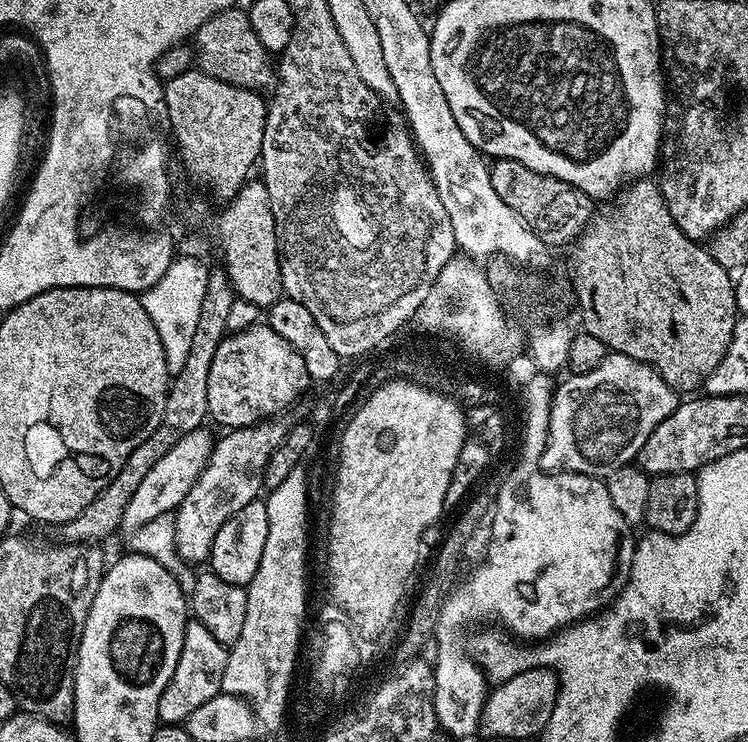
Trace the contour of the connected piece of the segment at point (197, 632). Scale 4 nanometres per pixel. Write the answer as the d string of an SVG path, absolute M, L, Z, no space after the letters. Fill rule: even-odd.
M189 622L184 631L182 654L178 658L178 666L174 666L174 674L162 690L162 698L158 698L159 723L183 725L184 720L202 706L202 702L210 702L210 698L221 695L222 670L226 670L228 648L206 626Z

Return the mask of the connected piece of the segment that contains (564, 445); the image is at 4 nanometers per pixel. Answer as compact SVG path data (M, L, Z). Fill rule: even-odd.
M609 351L604 357L604 361L594 370L589 372L578 372L569 375L569 380L564 380L555 385L552 394L552 409L550 410L550 426L548 427L548 437L546 438L546 446L540 455L539 465L545 472L573 472L574 474L586 474L587 476L598 476L607 478L614 470L631 465L637 459L642 450L642 446L646 442L646 438L650 438L652 431L658 426L658 422L662 422L673 410L676 409L678 403L678 394L667 384L662 377L652 369L649 364L638 362L634 358L630 358L621 352Z

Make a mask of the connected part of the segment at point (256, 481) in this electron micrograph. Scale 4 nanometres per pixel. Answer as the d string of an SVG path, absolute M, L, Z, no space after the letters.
M269 418L252 425L251 428L233 428L225 431L224 437L221 440L219 437L213 443L208 465L202 470L202 474L198 474L198 482L194 482L194 486L190 486L190 494L186 494L186 498L174 513L176 555L181 560L192 565L198 563L199 560L207 561L211 557L214 538L218 538L218 530L222 530L226 521L234 514L238 514L238 510L242 510L242 506L246 506L261 495L264 467L268 456L274 454L274 450L278 450L278 446L286 438L289 427L289 421L284 421L284 418Z

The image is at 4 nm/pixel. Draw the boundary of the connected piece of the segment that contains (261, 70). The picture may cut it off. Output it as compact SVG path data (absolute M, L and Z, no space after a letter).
M241 7L227 8L220 11L213 18L207 19L192 36L194 62L199 71L207 76L218 78L227 85L238 86L241 91L270 94L275 91L279 75L273 62L271 53L265 50L262 42L259 42L257 34L250 26L248 13Z

